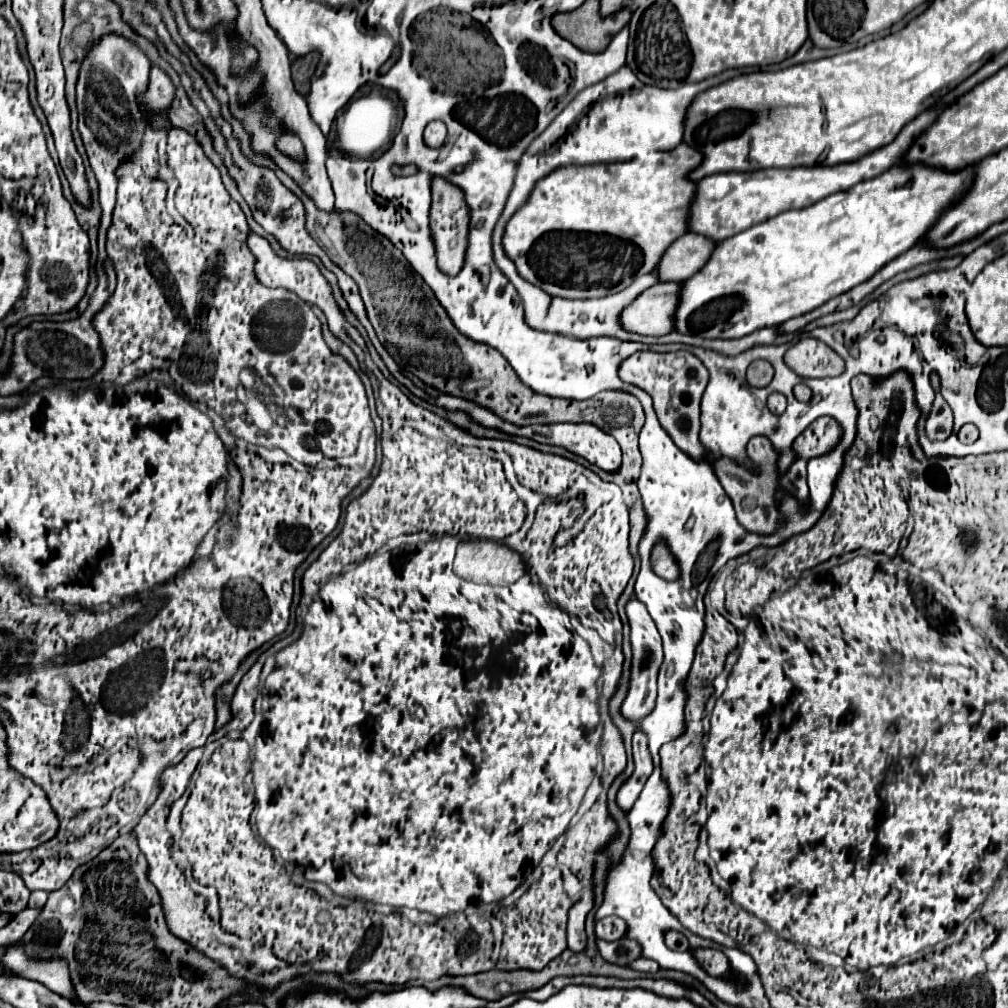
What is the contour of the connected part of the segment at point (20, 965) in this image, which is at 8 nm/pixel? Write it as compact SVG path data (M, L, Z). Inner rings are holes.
M13 944L3 956L3 964L15 974L29 978L29 980L37 980L49 986L49 990L61 994L63 998L77 1002L65 960L57 960L57 958L55 960L35 960L35 958L25 956L21 944Z

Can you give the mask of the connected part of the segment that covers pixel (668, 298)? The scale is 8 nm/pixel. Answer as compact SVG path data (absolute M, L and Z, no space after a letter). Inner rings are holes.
M659 282L643 290L623 308L621 328L643 336L665 336L673 332L673 302L677 302L679 282Z

